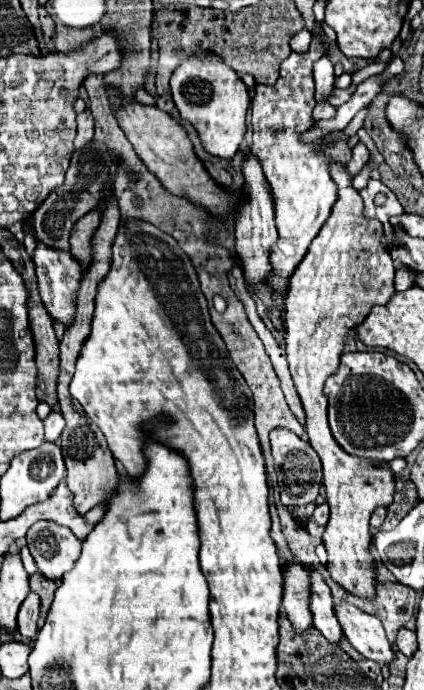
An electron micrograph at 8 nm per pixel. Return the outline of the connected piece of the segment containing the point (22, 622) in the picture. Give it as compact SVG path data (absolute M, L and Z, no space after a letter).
M29 592L17 614L17 632L29 640L37 634L37 628L39 628L39 596L35 592Z

